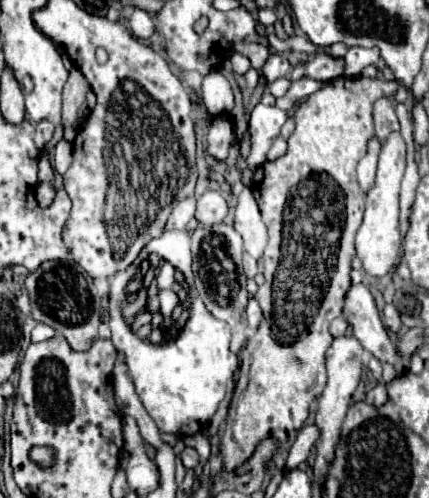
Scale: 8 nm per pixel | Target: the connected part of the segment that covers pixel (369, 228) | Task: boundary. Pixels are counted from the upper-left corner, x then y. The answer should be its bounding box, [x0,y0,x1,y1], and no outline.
[356,132,406,276]

